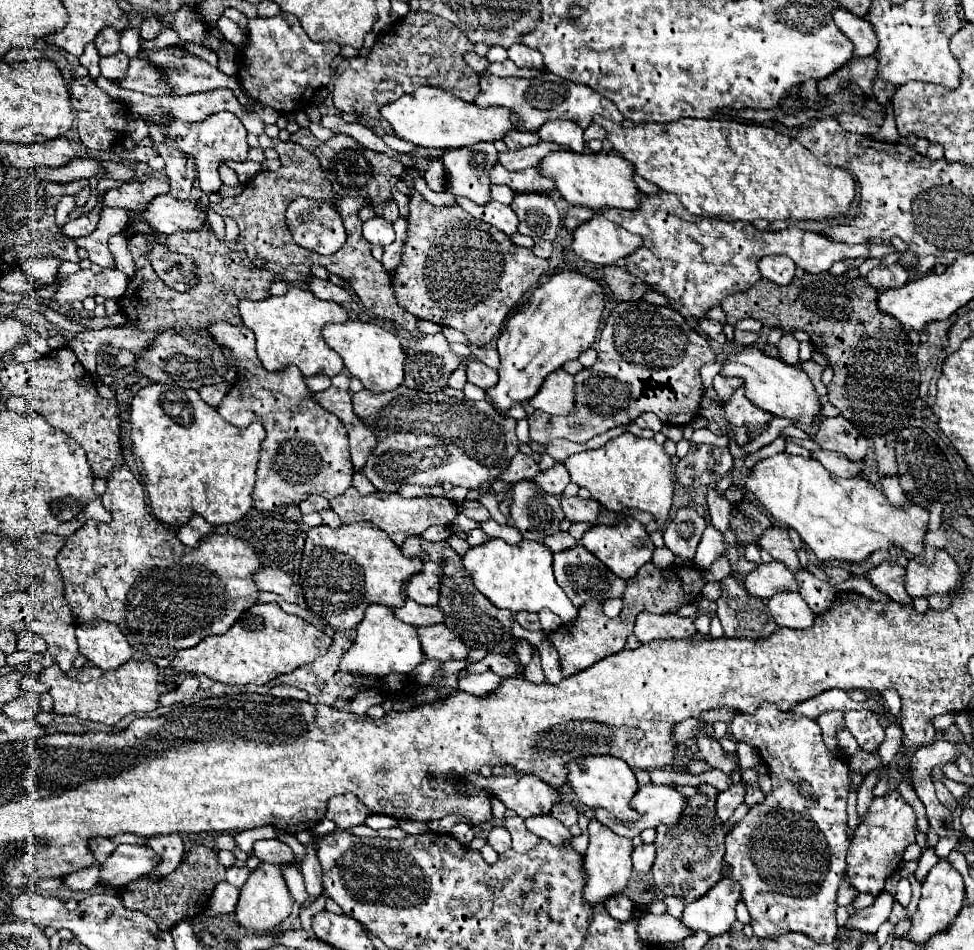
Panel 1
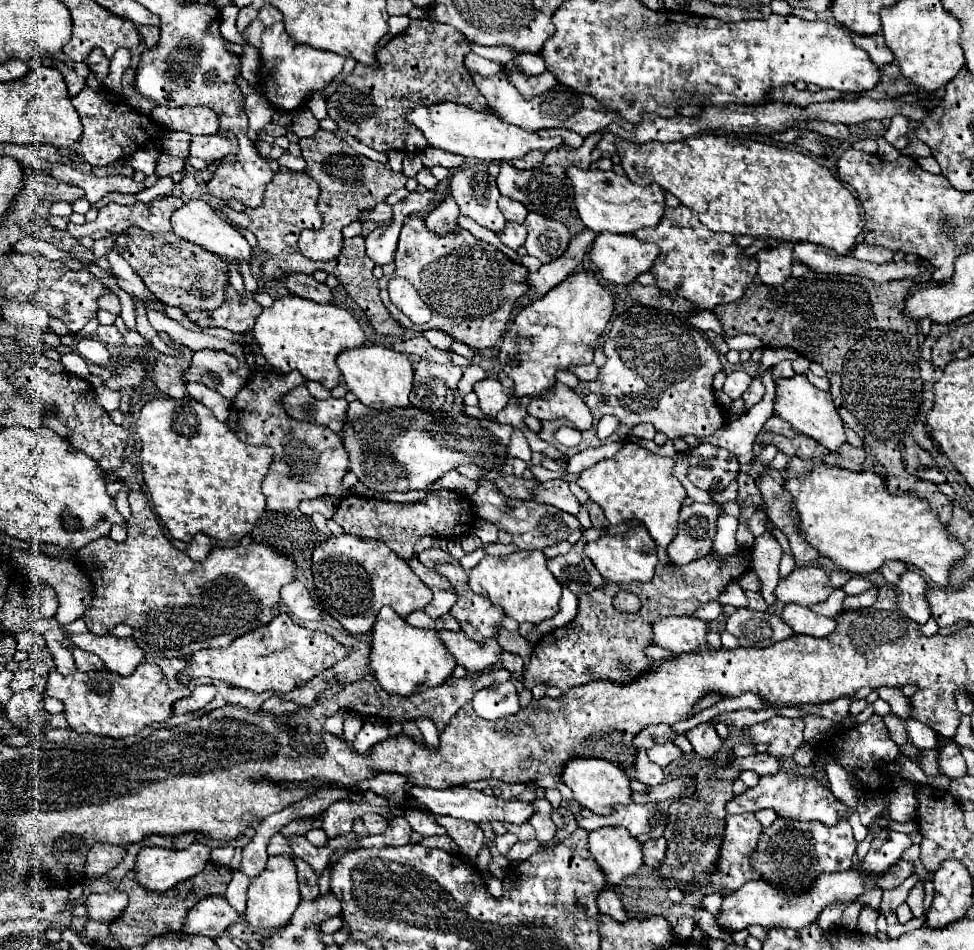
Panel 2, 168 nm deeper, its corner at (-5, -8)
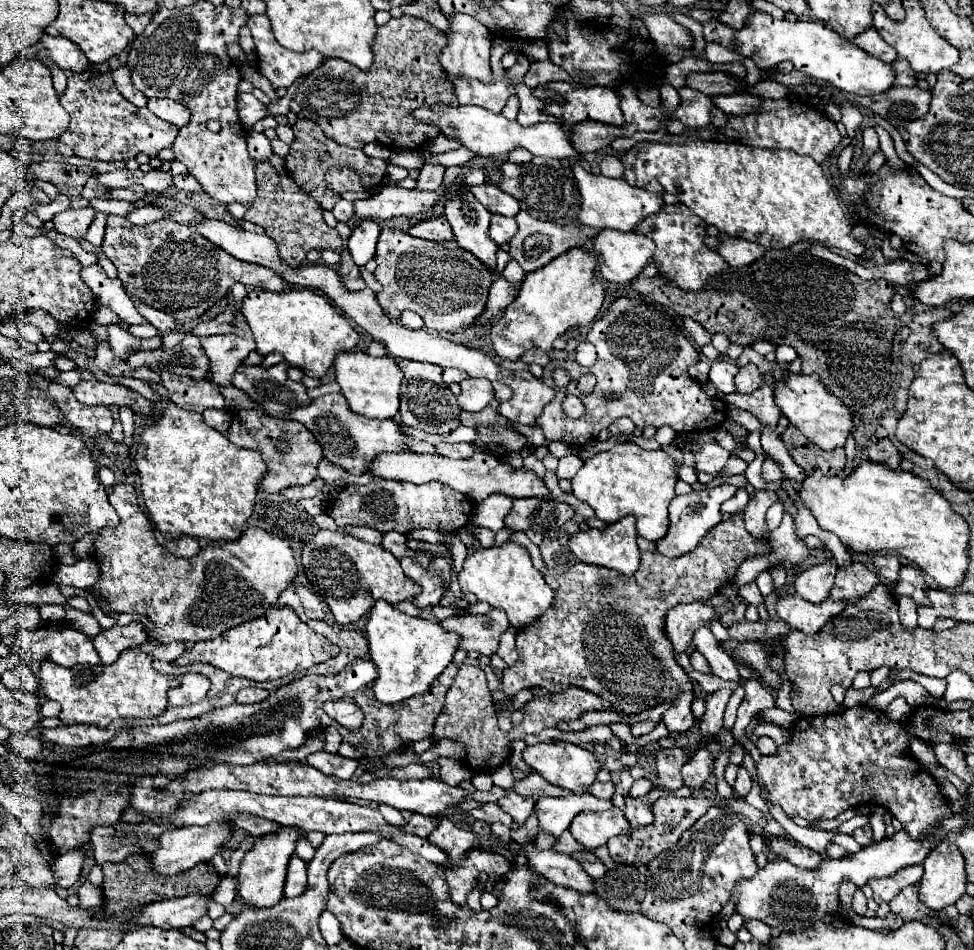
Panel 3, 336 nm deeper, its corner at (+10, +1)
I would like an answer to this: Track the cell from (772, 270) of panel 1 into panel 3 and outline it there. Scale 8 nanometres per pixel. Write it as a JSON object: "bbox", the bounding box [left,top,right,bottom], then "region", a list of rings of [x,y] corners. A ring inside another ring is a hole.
{"bbox":[717,238,765,268],"region":[[[723,238],[723,242],[719,244],[717,252],[735,268],[741,268],[745,264],[753,264],[753,260],[757,260],[757,256],[765,254],[765,248],[761,248],[761,244],[753,244],[749,240],[741,240],[741,238]]]}

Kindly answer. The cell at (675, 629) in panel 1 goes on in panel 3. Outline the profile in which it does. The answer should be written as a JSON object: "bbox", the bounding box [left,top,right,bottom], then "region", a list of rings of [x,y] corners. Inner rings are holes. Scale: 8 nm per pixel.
{"bbox":[663,602,715,652],"region":[[[701,602],[673,606],[669,614],[665,614],[663,628],[675,652],[685,652],[693,640],[693,632],[705,626],[707,622],[711,622],[713,616],[715,616],[715,610]]]}

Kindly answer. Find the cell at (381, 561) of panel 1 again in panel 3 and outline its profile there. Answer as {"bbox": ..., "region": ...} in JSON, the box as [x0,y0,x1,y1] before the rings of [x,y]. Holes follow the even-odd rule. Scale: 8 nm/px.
{"bbox":[301,530,419,626],"region":[[[319,530],[313,540],[303,546],[301,562],[311,588],[329,604],[337,624],[341,626],[357,622],[381,598],[389,604],[397,604],[403,600],[413,600],[419,592],[419,586],[415,586],[403,574],[399,560],[391,552],[351,534]]]}

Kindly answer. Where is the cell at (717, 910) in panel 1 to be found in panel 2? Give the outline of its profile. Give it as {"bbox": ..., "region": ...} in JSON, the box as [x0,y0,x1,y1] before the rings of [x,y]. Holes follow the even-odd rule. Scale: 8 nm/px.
{"bbox":[716,861,916,931],"region":[[[898,861],[894,863],[888,873],[884,873],[884,877],[876,877],[870,873],[862,873],[858,867],[850,867],[844,873],[820,873],[812,885],[808,887],[808,891],[800,893],[800,895],[790,895],[784,891],[778,891],[776,887],[772,887],[768,881],[760,879],[760,881],[750,881],[746,885],[742,885],[738,889],[738,893],[732,893],[728,897],[724,897],[722,901],[722,911],[716,915],[718,925],[724,929],[732,929],[732,931],[740,931],[746,929],[750,925],[762,925],[764,929],[804,929],[812,923],[818,921],[820,913],[830,907],[832,903],[854,903],[860,899],[860,895],[864,895],[866,891],[880,887],[880,889],[894,889],[896,885],[904,883],[906,877],[910,877],[914,873],[916,865],[910,861]]]}

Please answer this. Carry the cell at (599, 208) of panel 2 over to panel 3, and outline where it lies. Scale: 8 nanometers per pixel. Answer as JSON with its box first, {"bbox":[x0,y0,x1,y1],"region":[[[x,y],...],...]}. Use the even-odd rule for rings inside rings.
{"bbox":[573,164,663,232],"region":[[[581,164],[573,166],[573,176],[577,180],[577,188],[581,194],[581,204],[577,218],[581,224],[603,230],[603,228],[613,228],[621,232],[633,230],[643,218],[655,214],[663,206],[663,186],[657,180],[651,180],[645,188],[629,186],[623,178],[607,178],[603,174],[591,174],[583,170]]]}

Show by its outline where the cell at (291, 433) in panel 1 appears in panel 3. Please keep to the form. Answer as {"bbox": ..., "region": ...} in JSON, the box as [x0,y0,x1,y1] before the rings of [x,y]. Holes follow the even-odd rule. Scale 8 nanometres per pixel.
{"bbox":[227,408,323,494],"region":[[[249,408],[249,412],[231,412],[227,436],[233,444],[255,446],[265,456],[267,472],[259,480],[259,490],[263,492],[277,494],[285,488],[309,484],[317,478],[317,464],[323,458],[323,448],[305,426],[297,424],[297,420],[271,418],[257,408]]]}

